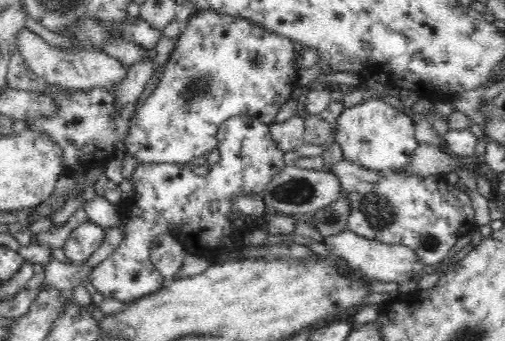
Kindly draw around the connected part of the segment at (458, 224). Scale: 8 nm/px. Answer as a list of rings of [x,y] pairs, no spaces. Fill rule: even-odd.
[[[345,158],[336,162],[333,171],[340,181],[343,192],[347,192],[345,196],[350,202],[348,229],[358,236],[383,244],[402,244],[414,250],[418,260],[426,265],[438,265],[460,238],[466,237],[477,228],[476,212],[469,194],[460,184],[450,186],[444,176],[420,177],[412,173],[371,171]]]

